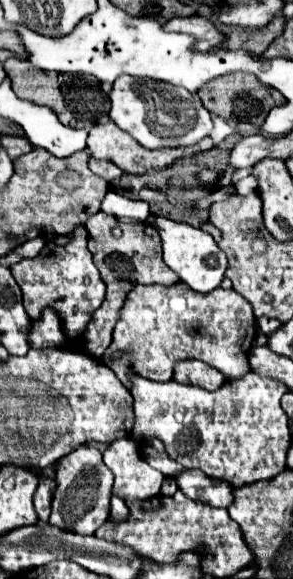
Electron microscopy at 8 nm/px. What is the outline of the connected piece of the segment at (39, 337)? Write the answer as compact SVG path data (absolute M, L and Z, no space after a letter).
M43 309L41 319L31 321L31 329L27 333L27 341L33 349L47 351L47 349L71 349L79 353L87 353L83 345L83 337L67 339L63 333L63 323L59 321L59 315L55 309Z

